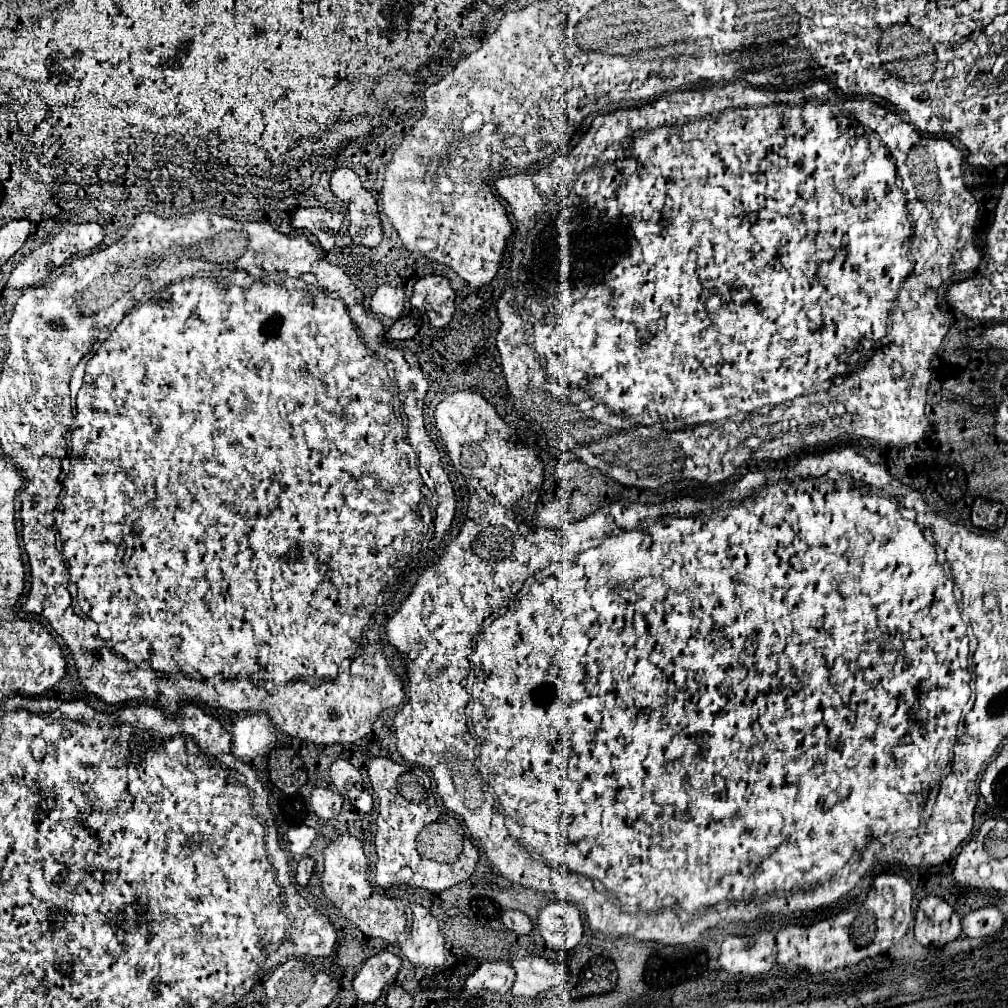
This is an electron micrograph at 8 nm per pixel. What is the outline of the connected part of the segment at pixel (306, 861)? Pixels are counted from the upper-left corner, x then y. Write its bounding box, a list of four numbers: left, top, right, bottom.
[296,856,316,886]

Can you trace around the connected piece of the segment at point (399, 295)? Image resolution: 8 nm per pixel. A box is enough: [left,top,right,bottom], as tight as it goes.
[372,286,404,320]

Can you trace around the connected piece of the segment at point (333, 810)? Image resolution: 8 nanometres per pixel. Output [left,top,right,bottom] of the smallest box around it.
[312,788,344,820]

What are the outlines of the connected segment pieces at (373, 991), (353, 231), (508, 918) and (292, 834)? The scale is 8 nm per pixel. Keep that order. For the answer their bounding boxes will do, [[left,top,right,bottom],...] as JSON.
[[354,952,402,1002],[330,166,382,248],[502,910,532,934],[286,826,316,854]]

